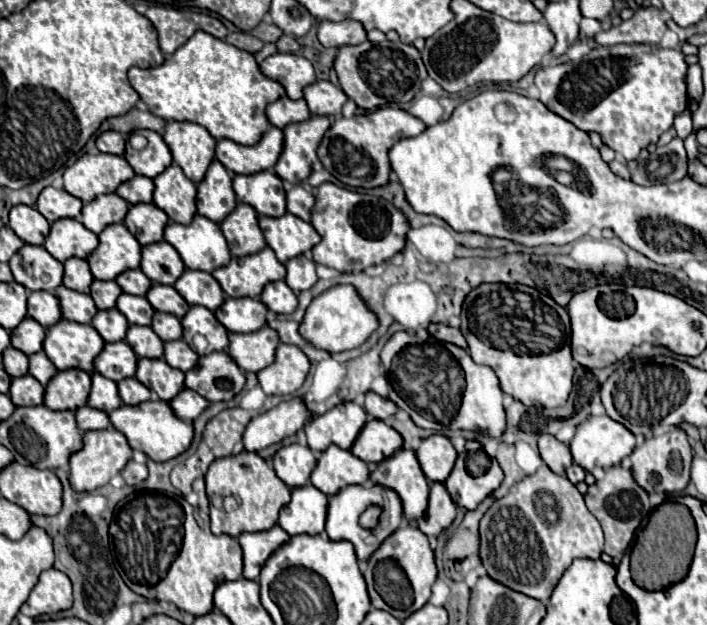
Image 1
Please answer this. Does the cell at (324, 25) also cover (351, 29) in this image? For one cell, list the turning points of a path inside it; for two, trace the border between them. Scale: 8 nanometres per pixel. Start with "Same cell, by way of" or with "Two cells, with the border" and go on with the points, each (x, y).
Same cell, by way of (337, 32)

